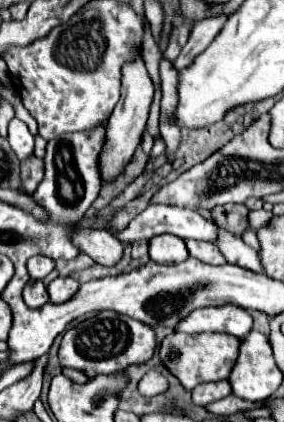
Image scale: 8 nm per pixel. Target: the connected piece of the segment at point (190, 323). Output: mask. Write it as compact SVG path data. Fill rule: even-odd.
M217 306L193 310L179 322L181 332L227 332L237 338L247 338L253 326L253 318L245 308Z

